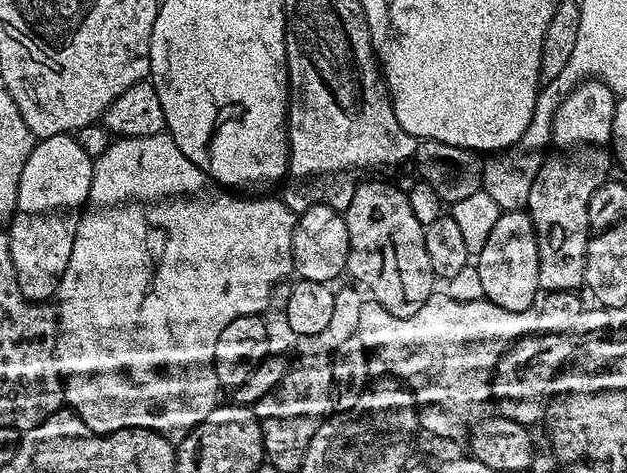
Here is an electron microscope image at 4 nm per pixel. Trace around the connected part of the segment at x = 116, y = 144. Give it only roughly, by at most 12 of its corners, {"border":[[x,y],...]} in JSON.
{"border":[[168,133],[93,164],[55,295],[97,434],[205,422],[295,215]]}

